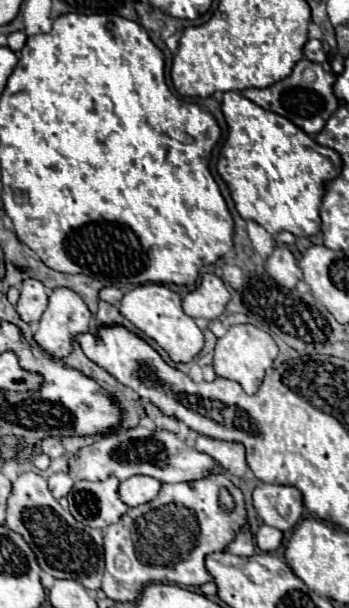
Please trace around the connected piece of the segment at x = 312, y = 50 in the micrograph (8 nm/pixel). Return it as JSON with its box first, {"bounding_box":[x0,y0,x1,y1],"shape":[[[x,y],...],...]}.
{"bounding_box":[304,40,326,62],"shape":[[[308,40],[304,46],[304,54],[312,62],[324,62],[326,60],[326,52],[324,52],[320,40]]]}

